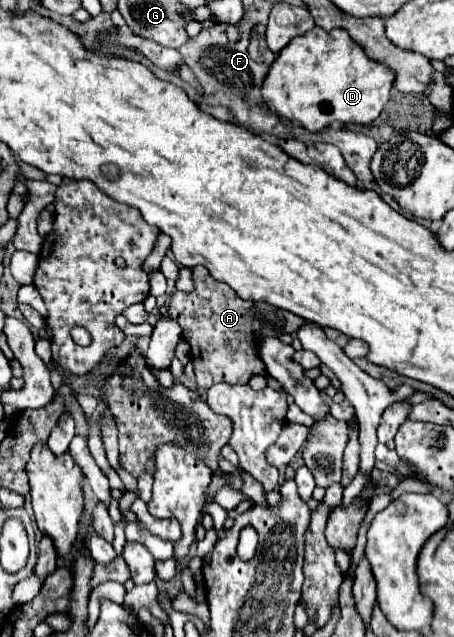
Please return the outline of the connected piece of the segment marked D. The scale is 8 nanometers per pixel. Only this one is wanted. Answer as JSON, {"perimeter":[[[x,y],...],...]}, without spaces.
{"perimeter":[[[314,26],[310,32],[290,40],[284,46],[284,50],[278,54],[262,86],[262,96],[266,104],[282,118],[300,122],[310,132],[318,132],[330,124],[370,124],[374,122],[380,116],[384,104],[390,100],[392,84],[394,84],[394,70],[386,64],[380,64],[368,58],[362,46],[358,46],[346,34],[346,30],[336,28],[332,32],[326,32]]]}

